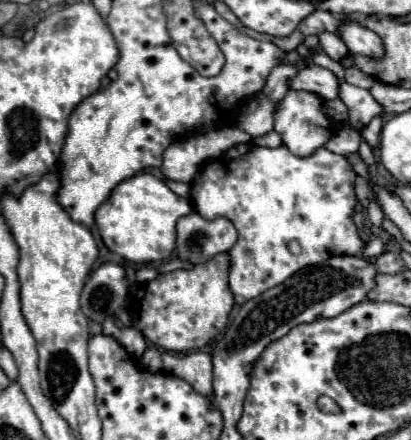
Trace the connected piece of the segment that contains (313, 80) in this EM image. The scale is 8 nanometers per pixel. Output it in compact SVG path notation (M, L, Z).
M309 63L299 71L299 77L291 81L291 89L303 89L309 93L319 95L323 101L331 101L339 97L339 79L329 69L323 69L319 65Z

